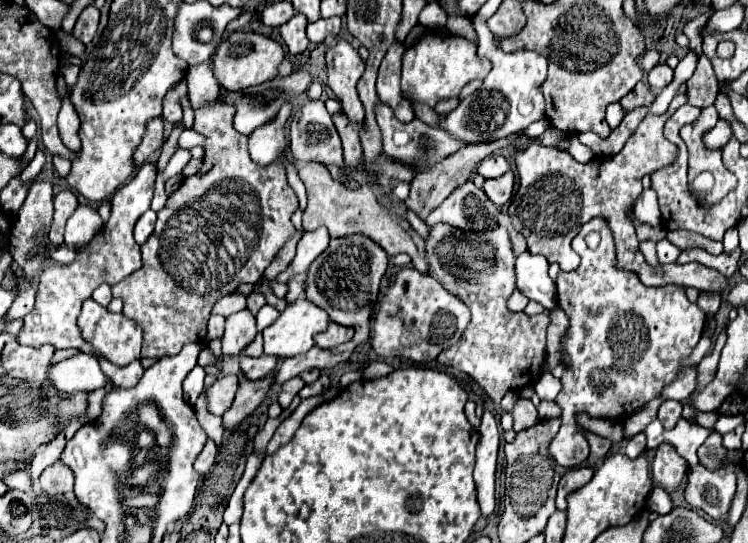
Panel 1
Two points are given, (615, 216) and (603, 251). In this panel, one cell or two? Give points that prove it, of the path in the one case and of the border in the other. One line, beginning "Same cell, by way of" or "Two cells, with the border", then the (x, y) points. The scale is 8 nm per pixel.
Two cells, with the border (583, 226), (594, 218), (601, 218), (607, 222), (608, 228), (612, 230), (614, 239), (616, 266), (620, 270), (624, 270)

